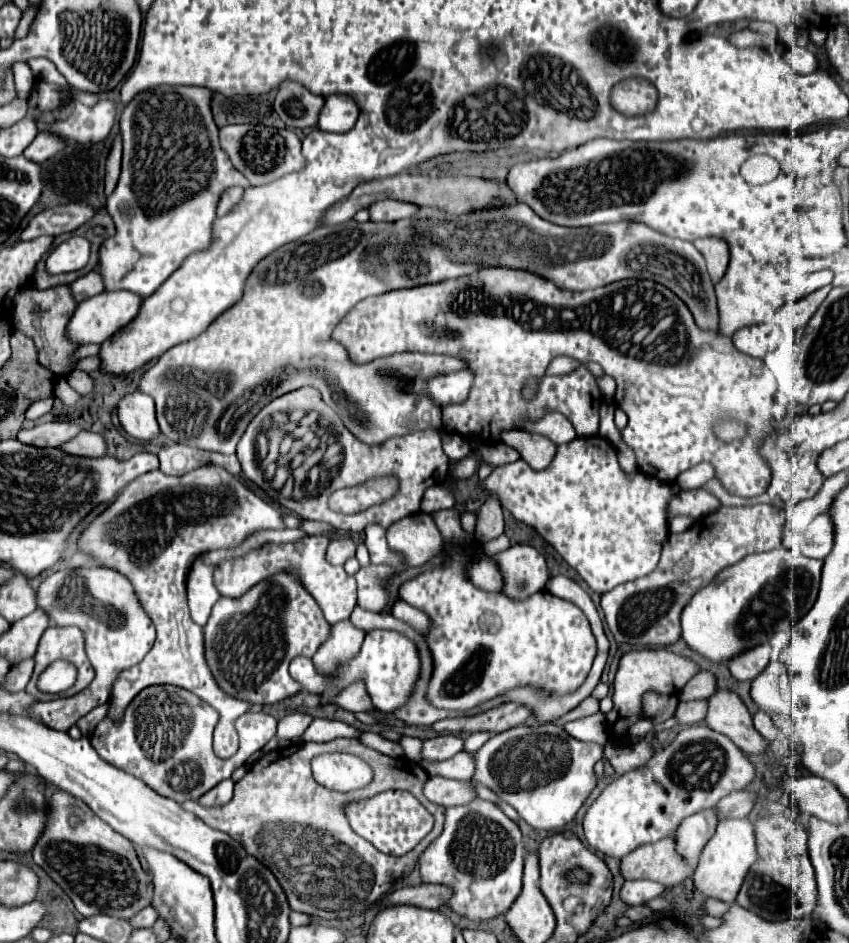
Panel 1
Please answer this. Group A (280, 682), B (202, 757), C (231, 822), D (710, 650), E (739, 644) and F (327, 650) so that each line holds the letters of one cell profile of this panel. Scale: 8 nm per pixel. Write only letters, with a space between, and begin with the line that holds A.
A
B
C
D E
F

